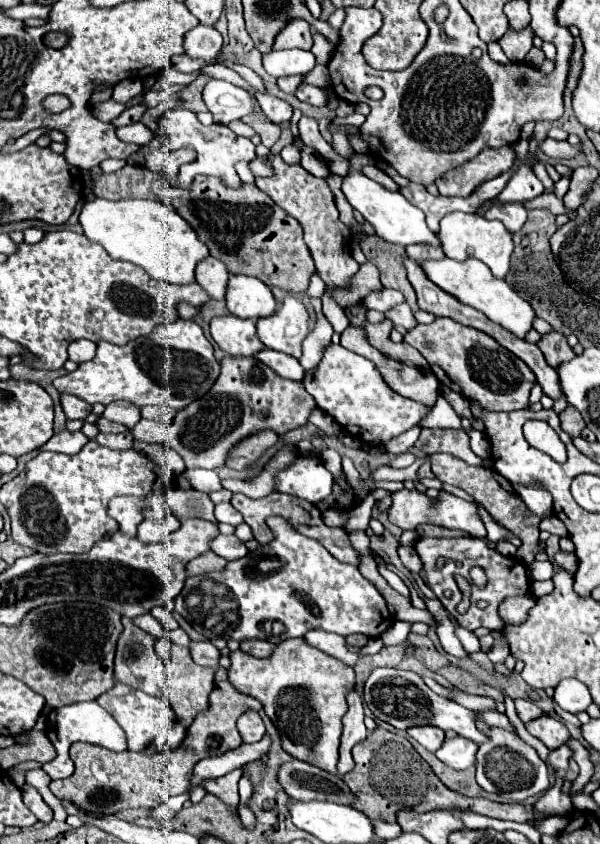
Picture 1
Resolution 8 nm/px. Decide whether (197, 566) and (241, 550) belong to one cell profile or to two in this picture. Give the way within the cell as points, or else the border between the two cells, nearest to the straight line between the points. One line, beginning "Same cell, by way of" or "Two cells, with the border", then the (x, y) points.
Two cells, with the border (211, 549), (213, 553), (219, 554), (220, 556), (222, 556), (222, 558), (225, 558), (229, 561)

